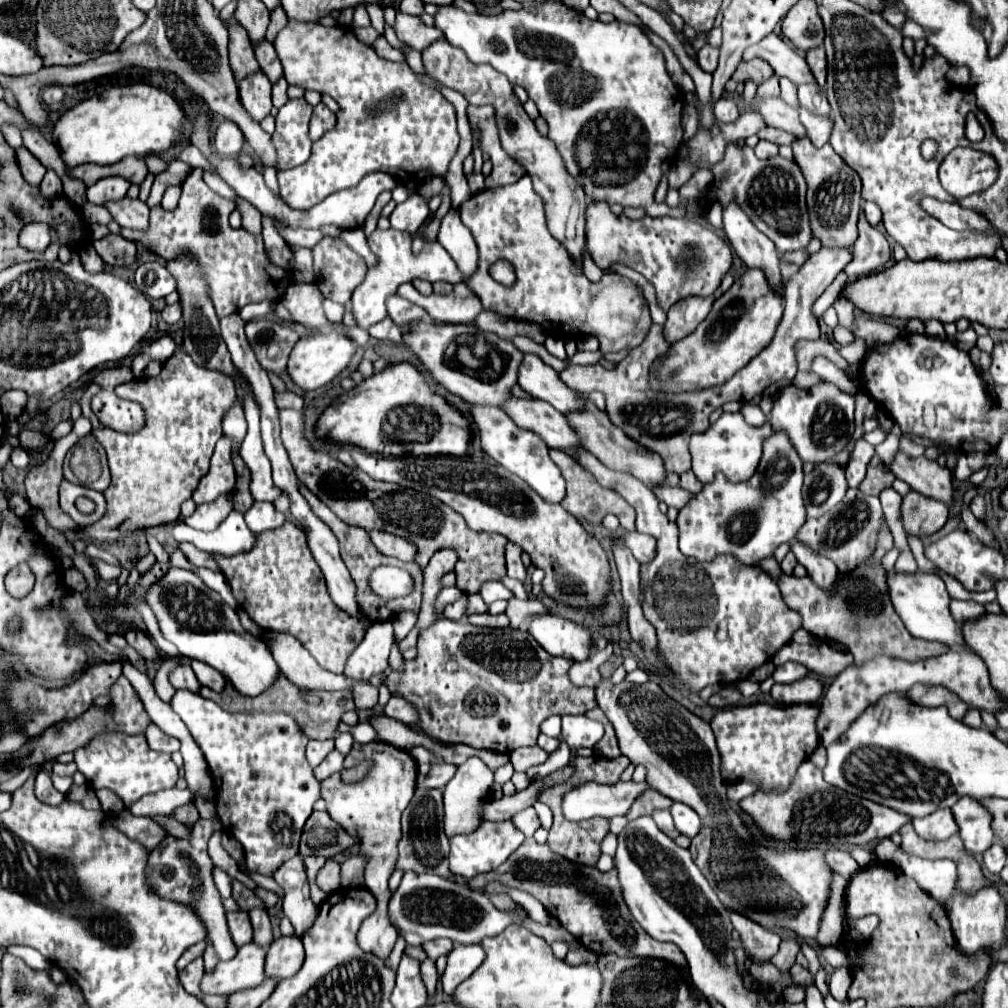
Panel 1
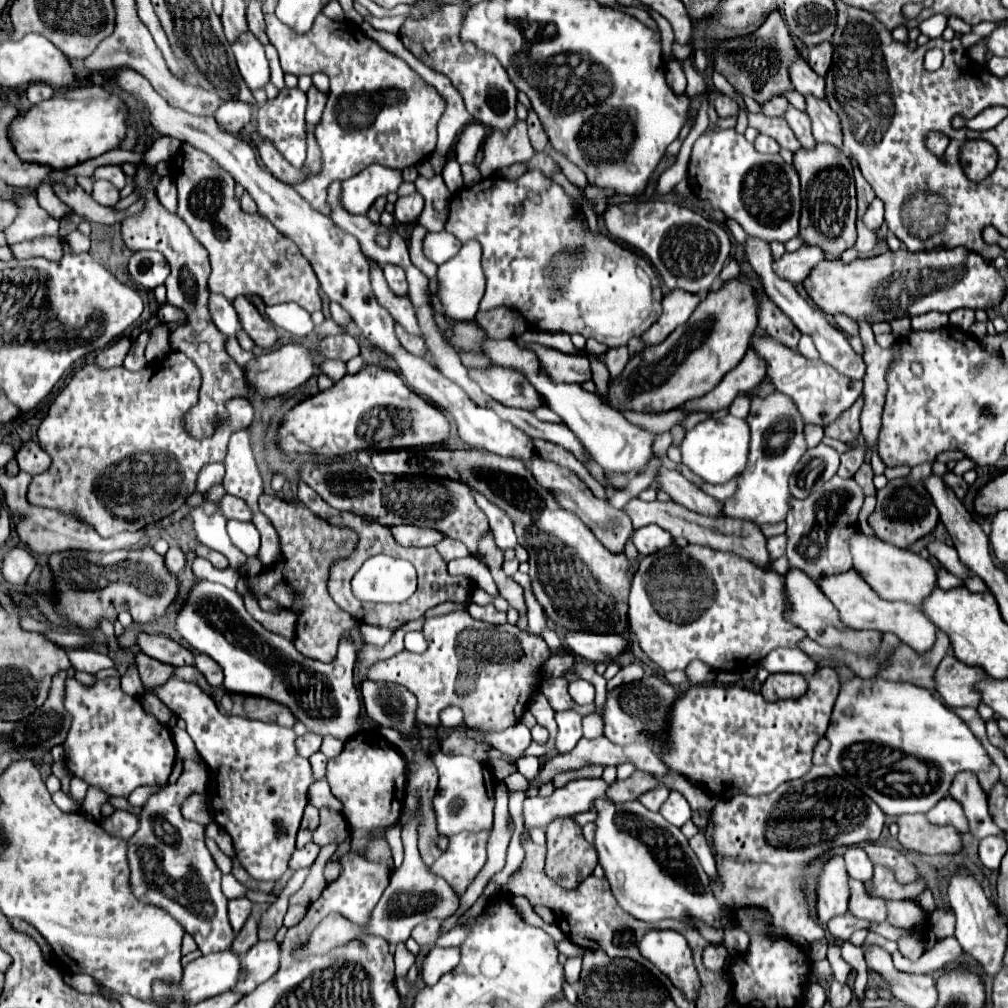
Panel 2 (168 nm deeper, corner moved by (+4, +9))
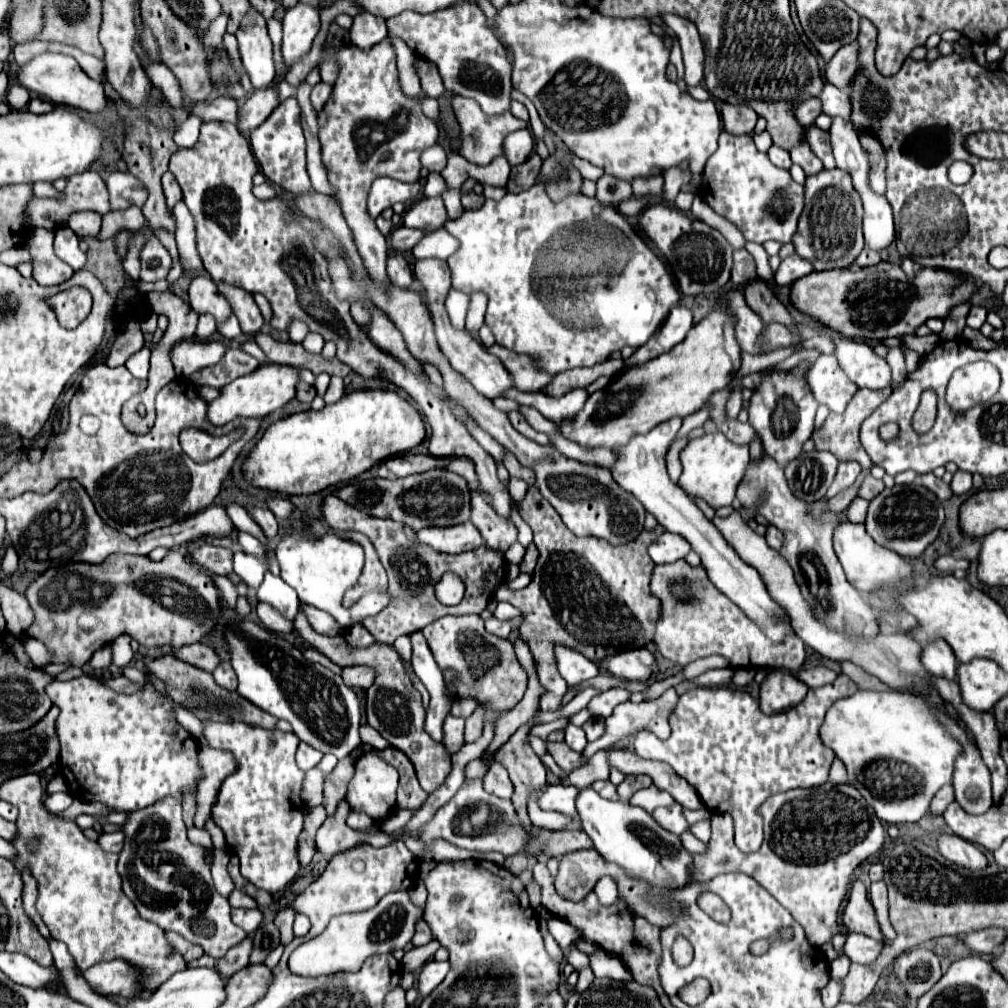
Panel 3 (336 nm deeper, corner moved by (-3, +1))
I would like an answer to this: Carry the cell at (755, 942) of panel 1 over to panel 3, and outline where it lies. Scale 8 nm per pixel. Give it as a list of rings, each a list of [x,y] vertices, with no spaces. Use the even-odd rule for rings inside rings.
[[[686,830],[686,834],[680,836],[680,840],[682,840],[682,846],[690,852],[702,852],[702,848],[704,848],[704,842],[700,842],[690,830]]]

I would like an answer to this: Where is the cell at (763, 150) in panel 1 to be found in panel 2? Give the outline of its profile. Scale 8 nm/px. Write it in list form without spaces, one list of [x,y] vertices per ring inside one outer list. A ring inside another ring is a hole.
[[[759,134],[753,144],[755,144],[755,148],[757,148],[759,152],[763,152],[763,154],[767,154],[767,152],[777,154],[777,152],[779,152],[779,144],[777,144],[773,138],[765,136],[765,134]]]

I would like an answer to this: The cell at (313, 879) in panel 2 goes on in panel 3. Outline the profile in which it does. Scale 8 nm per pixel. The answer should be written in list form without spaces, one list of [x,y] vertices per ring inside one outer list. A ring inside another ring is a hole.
[[[284,908],[284,910],[280,910],[278,914],[276,914],[276,918],[274,918],[274,924],[278,926],[278,930],[280,930],[280,936],[282,936],[282,944],[286,946],[286,944],[290,944],[292,942],[292,938],[294,938],[294,932],[292,932],[292,922],[294,922],[294,910],[290,910],[290,908]]]

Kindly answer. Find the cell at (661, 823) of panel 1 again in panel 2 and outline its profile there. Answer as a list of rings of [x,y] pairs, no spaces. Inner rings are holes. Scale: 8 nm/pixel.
[[[659,784],[655,790],[643,794],[643,796],[639,798],[639,802],[641,802],[643,806],[647,806],[647,810],[651,810],[651,812],[659,812],[659,808],[661,808],[663,802],[667,800],[667,796],[669,796],[669,788],[665,788],[663,784]]]

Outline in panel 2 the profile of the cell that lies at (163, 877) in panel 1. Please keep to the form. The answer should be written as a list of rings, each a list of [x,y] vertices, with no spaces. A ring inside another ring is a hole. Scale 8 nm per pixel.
[[[195,758],[183,760],[183,774],[161,794],[149,798],[139,816],[141,826],[129,840],[131,890],[137,900],[167,910],[195,938],[203,954],[229,950],[235,934],[227,920],[227,898],[221,892],[221,870],[205,848],[205,826],[181,816],[181,806],[191,794],[203,794],[209,788],[207,764]]]

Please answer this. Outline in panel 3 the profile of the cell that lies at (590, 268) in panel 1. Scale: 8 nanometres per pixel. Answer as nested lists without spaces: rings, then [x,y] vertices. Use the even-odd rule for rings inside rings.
[[[604,174],[596,182],[595,197],[606,204],[617,205],[626,198],[632,198],[632,188],[628,182],[620,182],[620,178],[612,178],[610,174]]]

